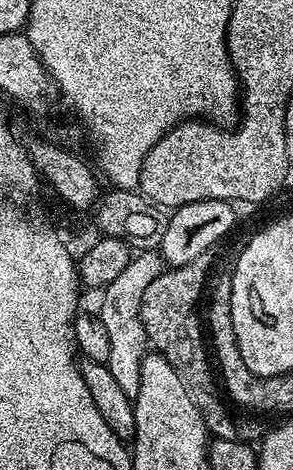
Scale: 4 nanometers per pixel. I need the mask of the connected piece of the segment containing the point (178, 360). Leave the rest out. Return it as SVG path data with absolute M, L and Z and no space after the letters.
M207 252L199 255L199 259L191 259L191 263L166 268L164 273L159 274L151 282L151 287L143 291L141 321L146 329L148 344L156 352L162 353L167 363L171 363L171 367L175 367L175 371L183 379L187 395L191 395L195 407L199 407L199 415L203 415L206 430L213 437L236 441L239 437L237 425L229 418L230 406L215 380L207 337L203 332L203 317L202 314L201 317L197 314L197 304L200 301L202 304L203 294L214 268L213 256L212 252Z

